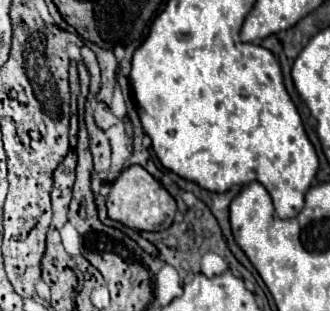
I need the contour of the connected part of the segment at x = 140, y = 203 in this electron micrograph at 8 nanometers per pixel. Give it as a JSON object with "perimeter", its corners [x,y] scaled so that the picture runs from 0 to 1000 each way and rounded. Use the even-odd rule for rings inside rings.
{"perimeter":[[[394,534],[345,579],[339,611],[321,637],[321,662],[327,662],[327,695],[345,714],[364,714],[424,746],[503,740],[527,714],[527,695],[533,695],[533,643],[430,534]]]}

